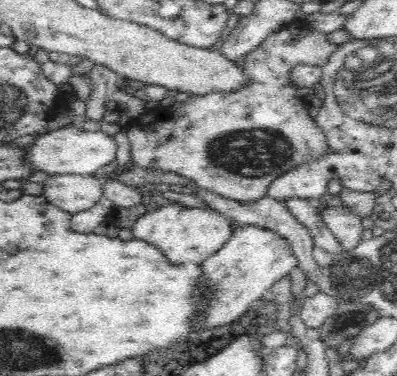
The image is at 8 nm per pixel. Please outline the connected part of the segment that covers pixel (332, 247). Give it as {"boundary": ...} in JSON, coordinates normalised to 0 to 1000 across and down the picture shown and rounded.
{"boundary":[[[720,524],[710,529],[715,545],[736,564],[751,593],[758,593],[786,638],[786,654],[811,662],[841,678],[859,668],[846,628],[826,609],[824,593],[814,585],[814,566],[824,561],[804,529],[761,529],[756,524]]]}

